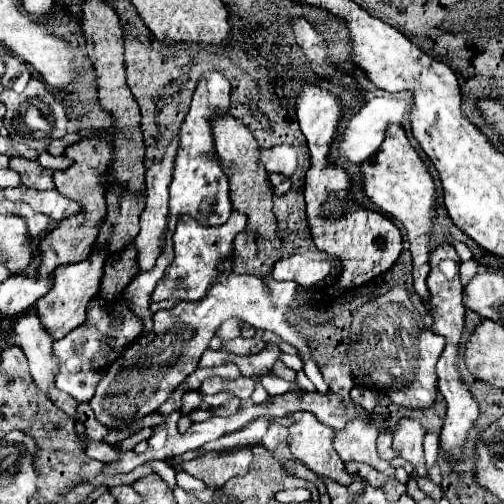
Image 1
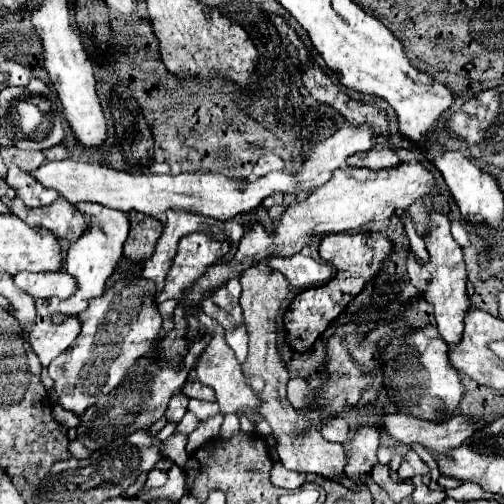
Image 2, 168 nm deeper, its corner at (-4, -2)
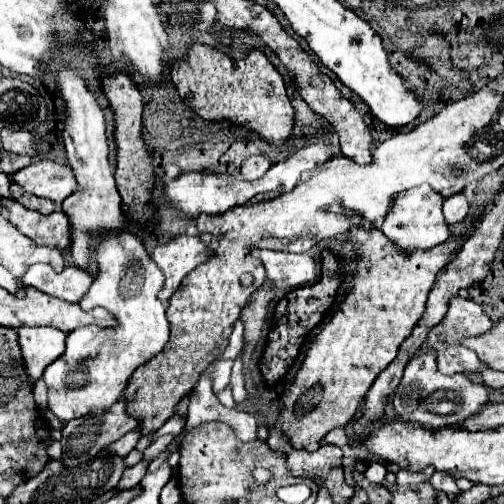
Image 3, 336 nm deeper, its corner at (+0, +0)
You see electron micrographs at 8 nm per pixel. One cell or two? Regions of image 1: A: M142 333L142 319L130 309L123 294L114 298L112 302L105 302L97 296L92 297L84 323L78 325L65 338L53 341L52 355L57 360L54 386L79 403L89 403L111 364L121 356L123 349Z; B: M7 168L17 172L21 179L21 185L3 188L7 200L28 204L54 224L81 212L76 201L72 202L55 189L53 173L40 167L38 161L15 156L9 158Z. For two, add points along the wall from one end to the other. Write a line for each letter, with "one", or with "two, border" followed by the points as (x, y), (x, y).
A: one
B: two, border (21, 185), (41, 190), (54, 189)

